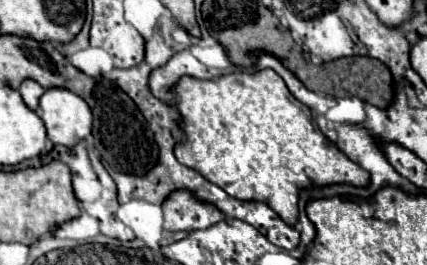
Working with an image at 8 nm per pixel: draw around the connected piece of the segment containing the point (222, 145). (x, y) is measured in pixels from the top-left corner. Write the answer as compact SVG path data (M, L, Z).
M270 68L258 70L254 74L238 70L214 80L182 76L174 84L174 94L178 98L174 108L180 114L180 130L184 134L182 142L178 142L174 148L178 162L198 170L206 180L220 186L224 192L238 200L266 202L290 226L298 220L300 188L312 184L326 186L336 182L366 186L370 180L370 174L364 168L352 162L318 130L318 126L312 120L310 108L298 102L288 92L284 80Z

